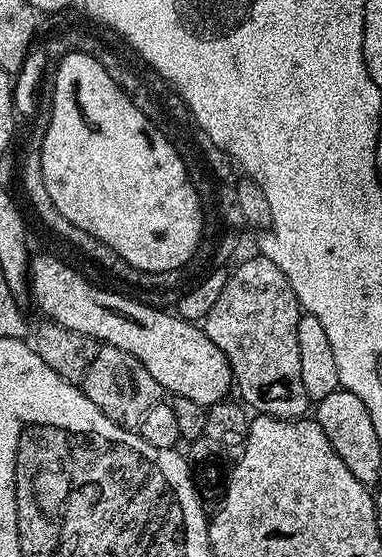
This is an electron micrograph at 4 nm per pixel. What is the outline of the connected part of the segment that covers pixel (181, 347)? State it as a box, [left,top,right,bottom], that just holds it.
[28,254,234,408]

